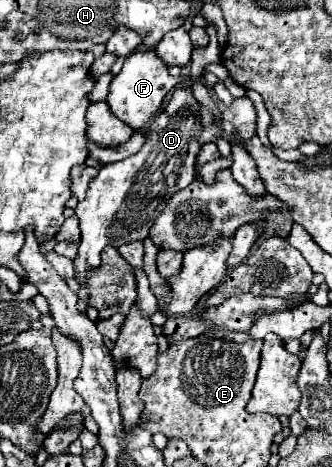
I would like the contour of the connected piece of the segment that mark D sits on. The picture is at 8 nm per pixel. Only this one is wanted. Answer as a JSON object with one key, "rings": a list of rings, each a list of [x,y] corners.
{"rings":[[[188,87],[174,89],[172,99],[164,111],[154,117],[144,135],[146,143],[136,155],[104,165],[98,171],[98,175],[90,181],[84,201],[80,201],[74,209],[82,231],[78,255],[74,259],[78,279],[86,277],[88,267],[100,265],[100,253],[106,245],[120,247],[128,241],[146,239],[150,227],[166,209],[170,197],[186,189],[196,179],[194,161],[202,149],[198,141],[202,135],[202,119],[200,103]]]}

